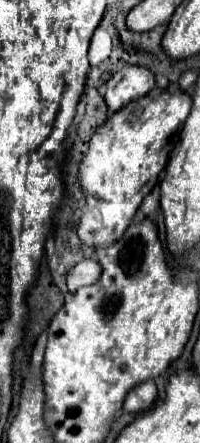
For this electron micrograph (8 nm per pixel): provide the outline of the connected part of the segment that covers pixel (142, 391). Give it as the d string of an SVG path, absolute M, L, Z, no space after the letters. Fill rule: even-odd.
M149 380L141 386L135 386L129 394L127 394L127 400L123 402L123 408L127 412L139 412L139 410L147 410L157 398L157 388L155 388L155 382Z

